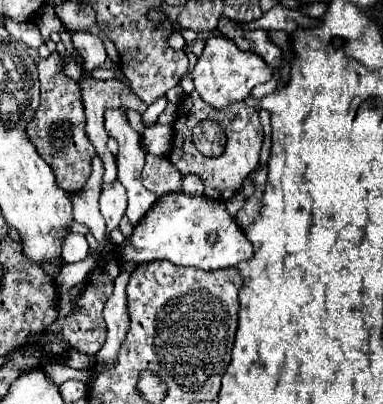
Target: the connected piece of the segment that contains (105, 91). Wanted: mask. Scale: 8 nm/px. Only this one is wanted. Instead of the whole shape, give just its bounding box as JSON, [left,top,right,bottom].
[79,57,147,183]

